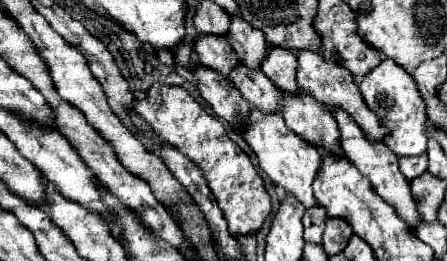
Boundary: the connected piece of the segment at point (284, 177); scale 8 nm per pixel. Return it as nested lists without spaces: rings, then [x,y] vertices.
[[[252,107],[248,115],[248,123],[244,127],[244,139],[252,147],[252,151],[258,155],[258,163],[262,171],[270,177],[274,185],[294,195],[298,201],[302,201],[306,209],[318,205],[312,193],[312,183],[314,183],[314,177],[318,175],[318,169],[322,167],[322,155],[304,139],[300,139],[294,131],[290,131],[280,115],[264,115],[256,107]]]

